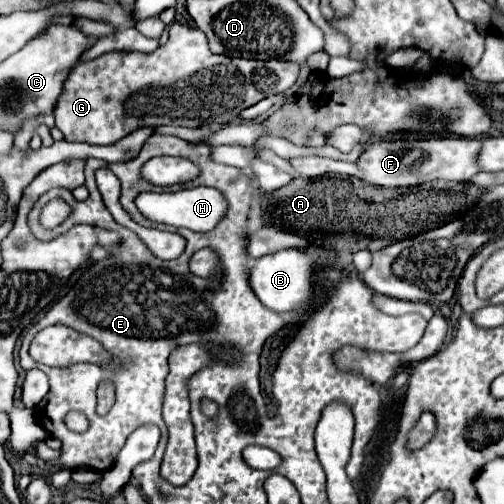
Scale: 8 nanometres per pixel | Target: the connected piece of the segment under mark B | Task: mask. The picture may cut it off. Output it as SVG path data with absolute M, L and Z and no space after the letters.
M288 249L288 251L278 251L272 255L264 255L256 261L252 261L250 269L250 283L258 299L272 311L276 313L290 313L290 311L300 311L304 309L312 295L314 295L314 271L312 271L314 259L302 251L302 249Z

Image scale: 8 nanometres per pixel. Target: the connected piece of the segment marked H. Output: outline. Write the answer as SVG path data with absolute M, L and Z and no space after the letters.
M192 187L192 189L182 189L178 193L164 193L164 195L142 192L137 196L135 203L145 217L156 223L186 227L186 229L200 231L200 233L212 231L224 219L226 211L228 211L228 201L214 187Z

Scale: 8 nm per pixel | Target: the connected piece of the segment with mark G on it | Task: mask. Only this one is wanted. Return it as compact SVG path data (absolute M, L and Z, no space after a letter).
M174 23L170 27L170 39L166 45L152 53L124 53L112 51L92 61L80 63L68 75L58 105L54 109L56 127L64 133L66 141L84 141L90 145L110 145L140 127L154 125L180 125L202 127L212 123L230 123L246 107L252 107L264 97L274 97L294 87L298 79L298 63L292 61L254 61L254 59L230 59L226 55L210 53L206 35L200 29Z

